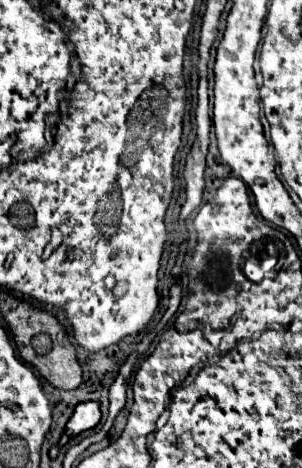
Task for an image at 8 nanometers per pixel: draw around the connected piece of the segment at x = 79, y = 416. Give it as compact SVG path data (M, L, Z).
M80 402L76 408L74 408L74 414L72 418L68 420L66 428L72 430L72 434L80 434L84 430L92 430L102 418L102 412L100 412L100 404L98 402Z

